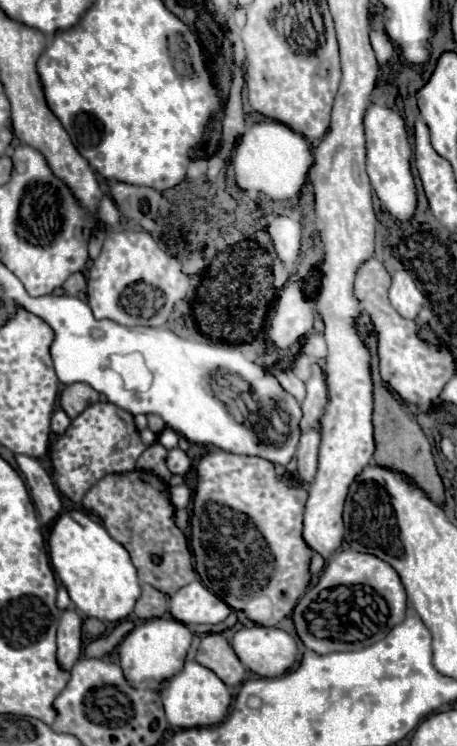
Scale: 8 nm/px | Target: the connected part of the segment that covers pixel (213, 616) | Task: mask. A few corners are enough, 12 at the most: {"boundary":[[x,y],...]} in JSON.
{"boundary":[[200,581],[170,597],[184,625],[220,623],[230,615]]}

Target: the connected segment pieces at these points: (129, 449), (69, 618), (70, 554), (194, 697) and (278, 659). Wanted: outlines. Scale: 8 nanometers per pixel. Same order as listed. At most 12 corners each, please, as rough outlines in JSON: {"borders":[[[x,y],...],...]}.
{"borders":[[[94,403],[52,439],[56,485],[78,503],[132,471],[134,417]],[[64,609],[58,661],[70,669],[80,657],[82,617]],[[66,511],[54,571],[82,615],[118,623],[140,599],[136,567],[104,525]],[[186,661],[162,689],[182,729],[220,723],[232,701],[208,667]],[[276,627],[232,637],[244,667],[284,675],[298,657],[294,637]]]}

